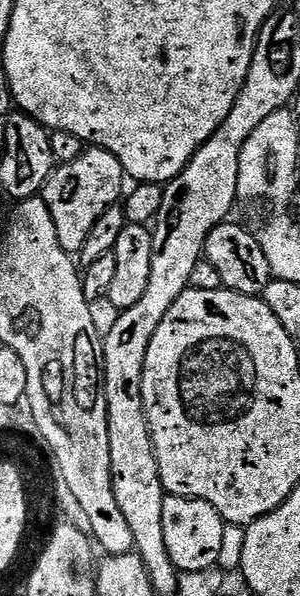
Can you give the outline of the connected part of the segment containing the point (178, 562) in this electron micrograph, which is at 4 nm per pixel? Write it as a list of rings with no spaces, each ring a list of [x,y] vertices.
[[[166,494],[163,500],[163,540],[167,543],[167,554],[172,569],[181,574],[191,572],[203,572],[212,570],[217,566],[219,551],[223,548],[223,532],[226,528],[226,521],[211,504],[207,504],[198,498],[184,498],[174,494]]]

